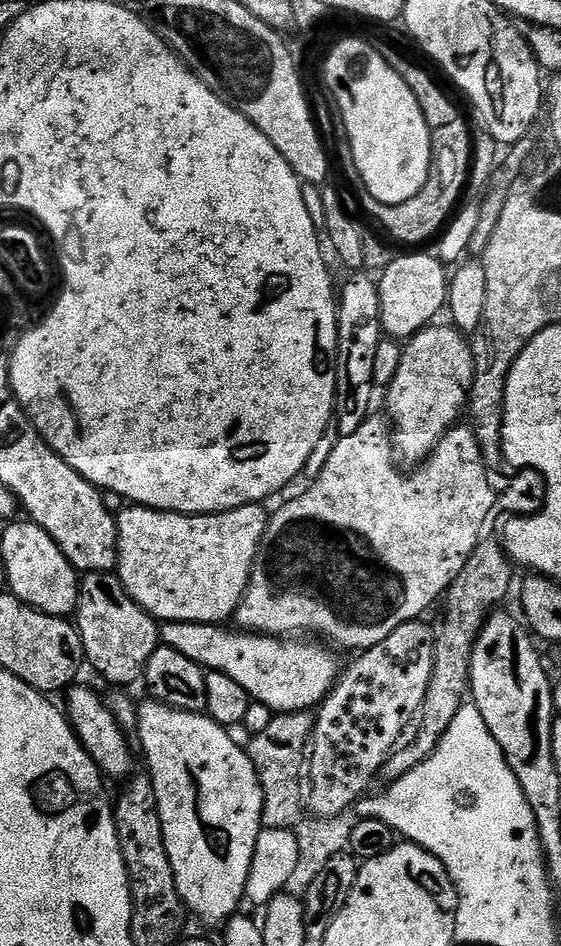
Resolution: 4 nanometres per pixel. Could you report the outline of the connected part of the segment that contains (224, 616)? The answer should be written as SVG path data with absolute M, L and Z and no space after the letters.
M263 503L247 504L229 512L214 512L207 516L189 516L183 512L159 512L156 508L125 507L116 516L116 545L118 546L118 575L129 594L129 598L133 599L138 606L144 608L149 615L160 622L176 620L178 622L223 625L228 620L231 621L235 617L237 606L244 601L244 591L248 589L248 583L252 577L252 567L256 561L256 555L260 549L265 530L268 528L270 514L264 508Z

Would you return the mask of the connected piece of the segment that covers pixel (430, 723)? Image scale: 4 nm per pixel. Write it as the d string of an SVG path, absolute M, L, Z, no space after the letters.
M481 539L480 545L466 558L466 566L454 578L446 593L448 609L444 612L444 625L436 632L436 650L434 652L434 674L430 678L430 690L426 690L422 715L419 717L420 729L416 737L396 751L388 758L388 763L382 769L385 781L391 782L402 778L414 766L418 766L426 757L435 752L442 734L454 722L454 714L466 703L466 697L470 692L468 679L470 678L470 666L472 665L472 651L476 640L480 636L480 630L484 627L493 610L499 609L500 604L508 596L512 588L513 561L504 550L504 545L499 539Z

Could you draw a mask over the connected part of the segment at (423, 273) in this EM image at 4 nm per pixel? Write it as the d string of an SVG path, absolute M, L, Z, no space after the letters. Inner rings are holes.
M412 250L409 256L397 255L394 262L384 272L379 273L380 301L382 314L380 321L389 337L401 342L429 327L432 320L441 311L445 311L448 302L449 269L439 256L428 250Z

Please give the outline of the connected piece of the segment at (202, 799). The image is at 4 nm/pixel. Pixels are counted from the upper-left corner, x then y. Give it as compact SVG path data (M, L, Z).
M145 700L136 713L134 732L140 735L140 748L148 763L146 772L152 778L166 854L174 870L180 901L202 923L223 925L237 915L239 908L236 907L246 900L246 878L254 858L254 842L258 842L264 819L264 791L260 776L247 751L236 745L233 733L204 712L183 712L158 700Z

